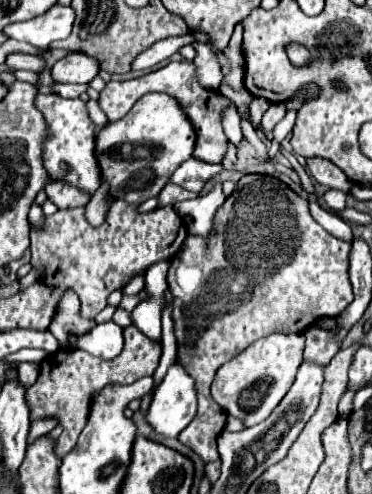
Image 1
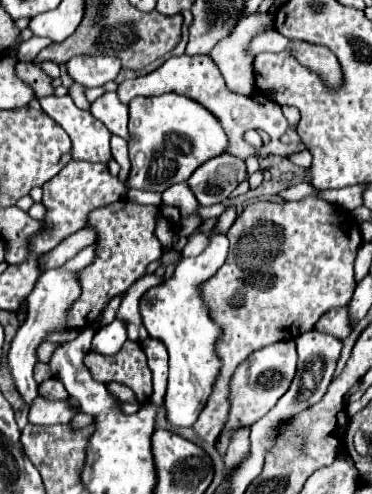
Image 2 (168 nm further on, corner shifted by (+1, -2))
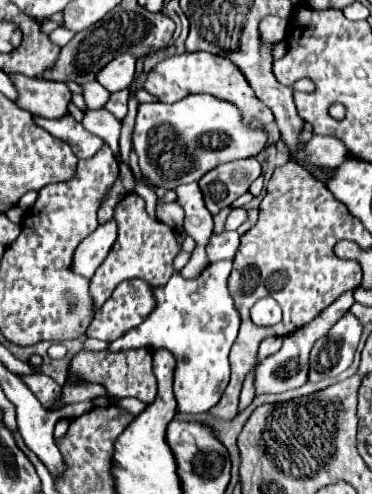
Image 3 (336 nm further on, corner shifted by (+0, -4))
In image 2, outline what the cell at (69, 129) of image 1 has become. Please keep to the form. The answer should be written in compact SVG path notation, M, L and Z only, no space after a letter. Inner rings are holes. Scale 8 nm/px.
M45 96L41 98L41 108L45 114L49 114L71 138L71 154L73 154L73 160L85 160L85 162L93 162L93 164L109 164L109 160L113 158L111 156L111 150L109 150L109 138L111 138L111 132L105 128L103 122L99 122L89 110L81 110L73 104L71 96Z

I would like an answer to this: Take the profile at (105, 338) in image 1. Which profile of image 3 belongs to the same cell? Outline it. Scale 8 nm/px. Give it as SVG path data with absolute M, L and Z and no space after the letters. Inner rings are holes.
M224 260L210 264L196 280L186 280L180 276L180 272L174 271L166 286L154 288L156 308L150 312L150 316L140 326L128 330L122 338L110 342L110 350L140 346L170 350L176 358L174 396L178 400L180 412L208 412L218 404L222 396L222 384L230 378L228 352L236 340L240 326L240 314L228 292L230 270L232 262Z

